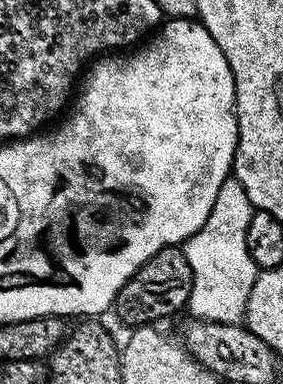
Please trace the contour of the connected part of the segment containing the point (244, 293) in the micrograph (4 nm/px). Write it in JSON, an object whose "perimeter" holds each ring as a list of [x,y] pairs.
{"perimeter":[[[229,175],[214,199],[214,207],[210,207],[210,215],[206,215],[206,223],[202,223],[197,233],[183,242],[182,248],[192,272],[192,290],[186,309],[187,312],[192,312],[193,318],[218,324],[239,325],[243,322],[246,303],[250,299],[250,291],[254,287],[258,272],[254,259],[250,259],[250,251],[246,247],[246,229],[250,227],[253,212],[250,195],[246,195],[242,183],[238,183],[234,175]]]}

